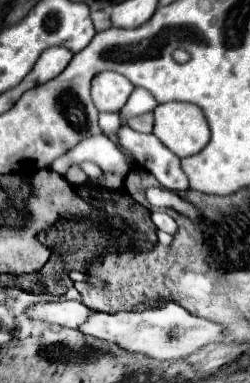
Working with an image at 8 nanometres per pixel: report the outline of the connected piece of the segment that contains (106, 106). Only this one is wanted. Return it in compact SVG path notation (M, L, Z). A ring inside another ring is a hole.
M98 72L92 80L92 100L100 112L120 112L132 88L134 86L118 72Z

